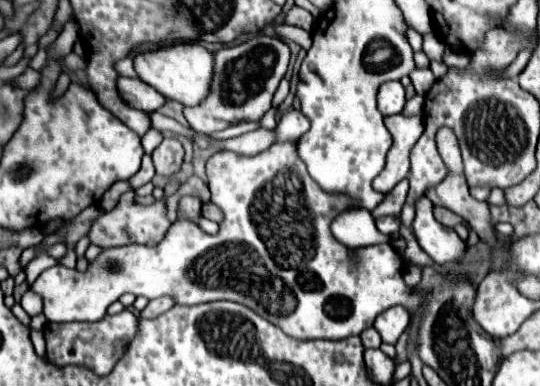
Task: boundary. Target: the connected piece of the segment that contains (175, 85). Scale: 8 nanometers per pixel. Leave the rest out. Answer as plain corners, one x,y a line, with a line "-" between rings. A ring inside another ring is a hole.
178,43
172,47
164,47
158,51
138,55
134,59
134,67
138,71
138,77
144,83
152,85
166,99
178,101
186,107
194,107
208,97
208,87
212,85
214,53
202,47
200,43

